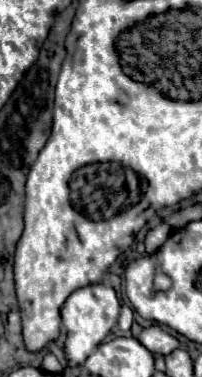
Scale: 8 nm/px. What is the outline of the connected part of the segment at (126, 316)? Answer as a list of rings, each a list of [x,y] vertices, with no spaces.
[[[123,305],[117,325],[119,325],[121,331],[129,331],[129,329],[131,329],[131,323],[133,323],[133,309],[131,309],[129,305]]]

